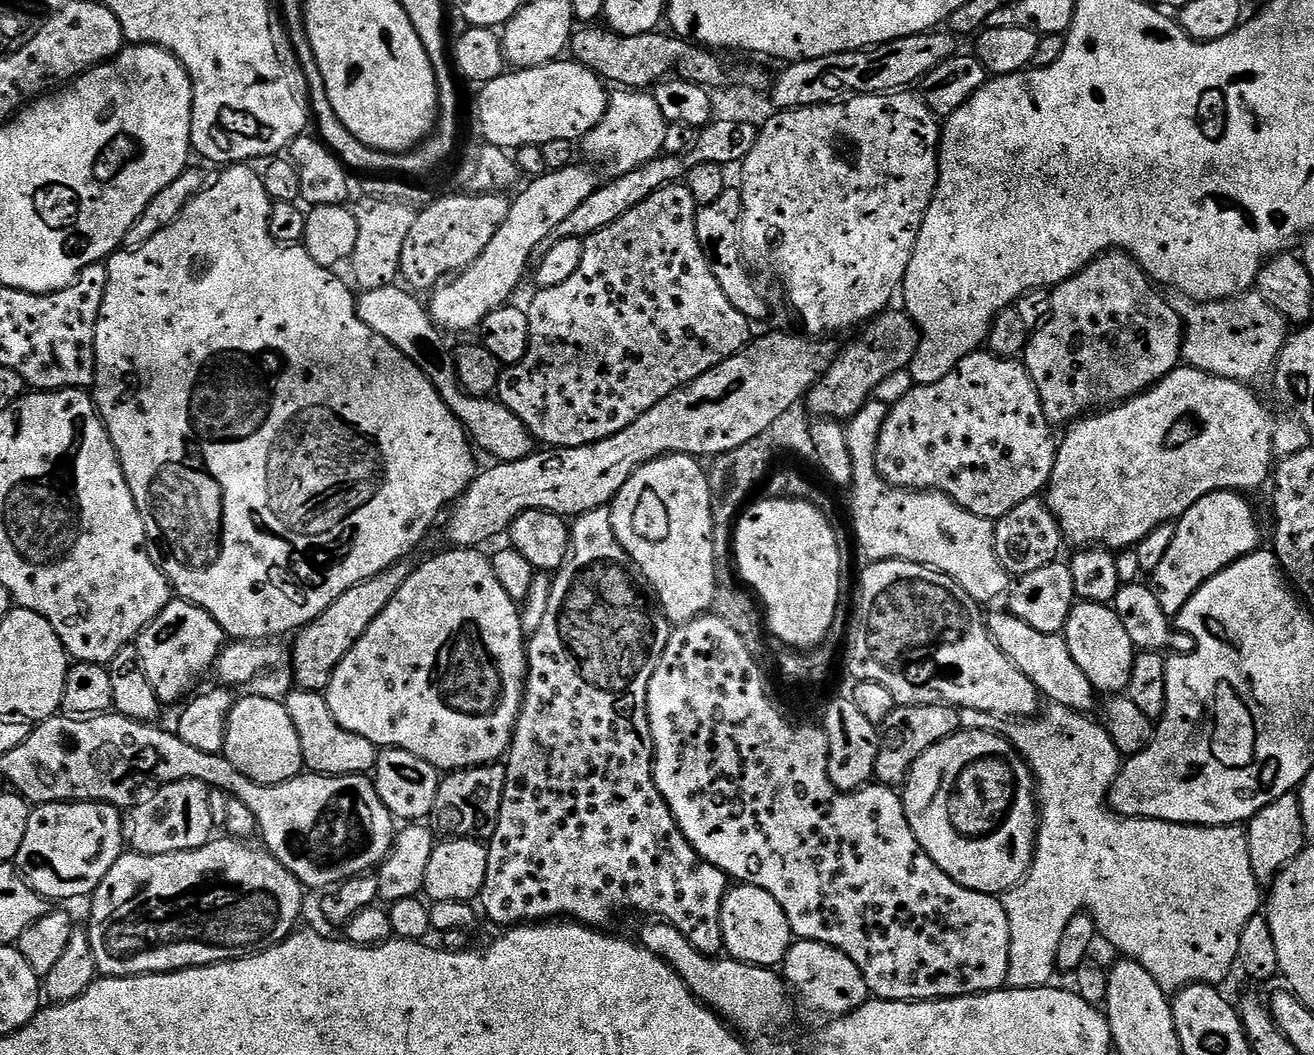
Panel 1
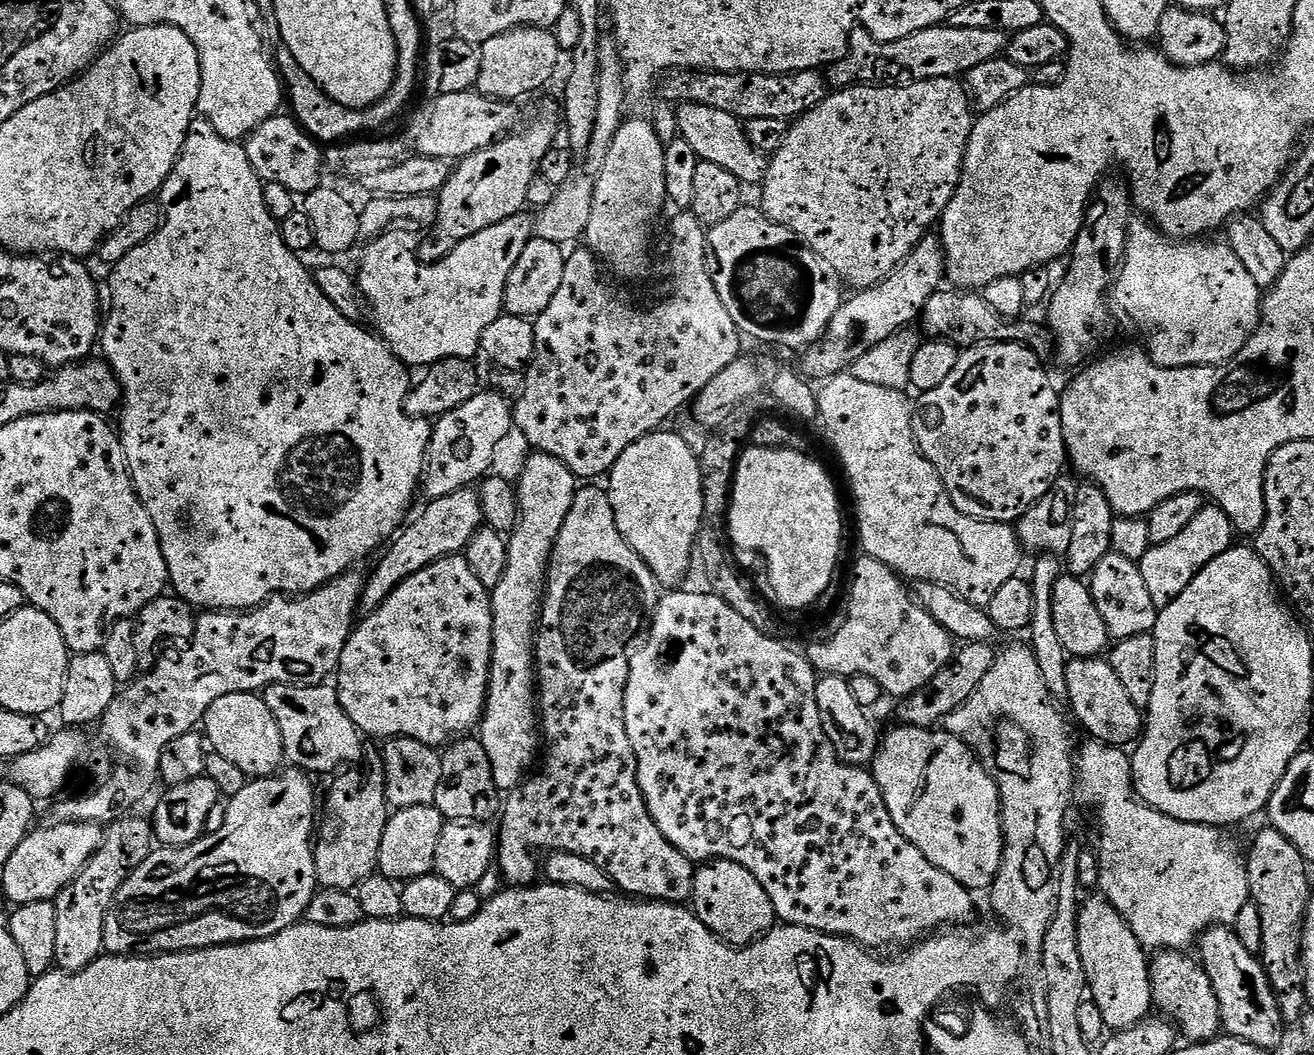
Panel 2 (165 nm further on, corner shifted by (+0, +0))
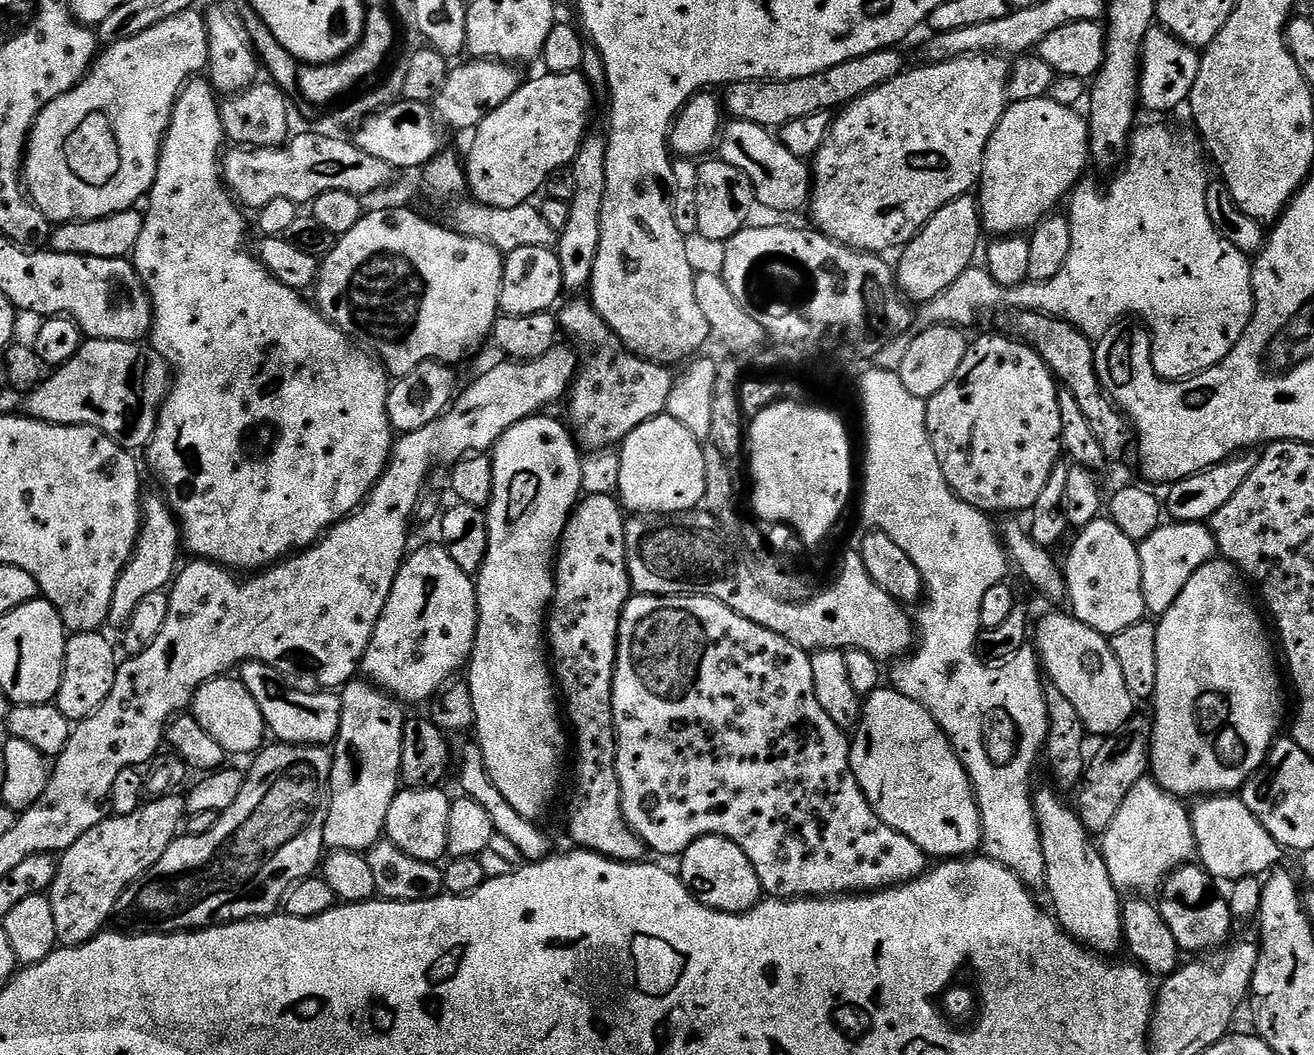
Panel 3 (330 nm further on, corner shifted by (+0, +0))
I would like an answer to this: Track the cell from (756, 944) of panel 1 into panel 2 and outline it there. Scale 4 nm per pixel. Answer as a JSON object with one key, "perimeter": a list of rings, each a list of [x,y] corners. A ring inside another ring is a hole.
{"perimeter":[[[713,860],[696,868],[690,908],[719,940],[737,950],[767,936],[778,920],[770,894],[762,890],[762,882],[746,866],[729,860]]]}

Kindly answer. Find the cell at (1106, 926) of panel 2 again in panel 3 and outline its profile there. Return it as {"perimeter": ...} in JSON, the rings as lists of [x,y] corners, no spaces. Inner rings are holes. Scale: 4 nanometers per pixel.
{"perimeter":[[[1055,787],[1035,789],[1032,805],[1042,842],[1046,875],[1044,884],[1052,899],[1051,911],[1057,924],[1072,939],[1097,954],[1112,954],[1125,943],[1122,930],[1122,893],[1110,878],[1105,853],[1096,849],[1097,842],[1077,816],[1070,803],[1063,804],[1061,793]]]}

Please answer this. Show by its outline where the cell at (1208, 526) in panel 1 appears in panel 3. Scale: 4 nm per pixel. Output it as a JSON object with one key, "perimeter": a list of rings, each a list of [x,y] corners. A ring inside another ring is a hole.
{"perimeter":[[[1165,523],[1150,538],[1139,541],[1140,561],[1142,562],[1142,590],[1148,612],[1153,617],[1163,616],[1166,610],[1182,594],[1186,582],[1203,564],[1217,555],[1216,539],[1212,537],[1211,527],[1207,523],[1178,524]]]}

